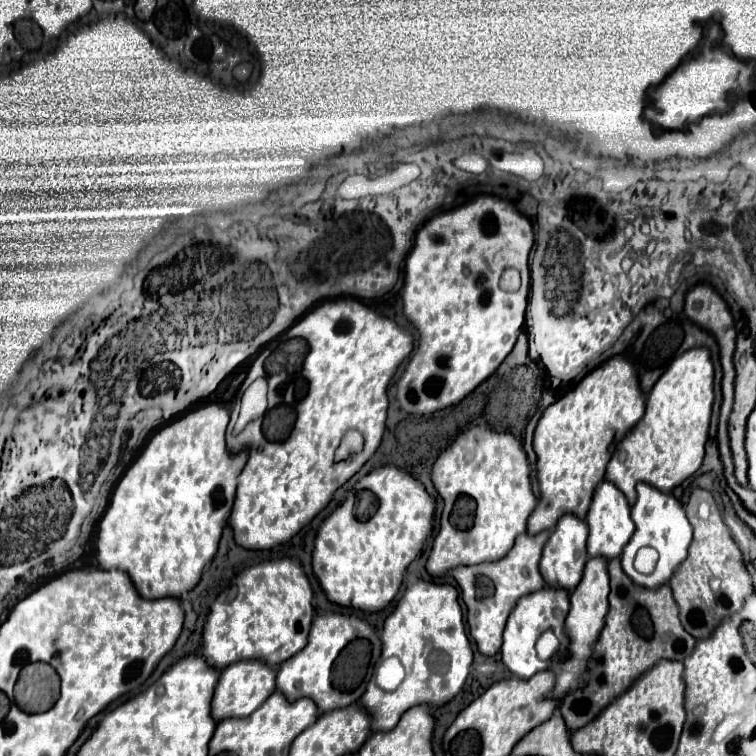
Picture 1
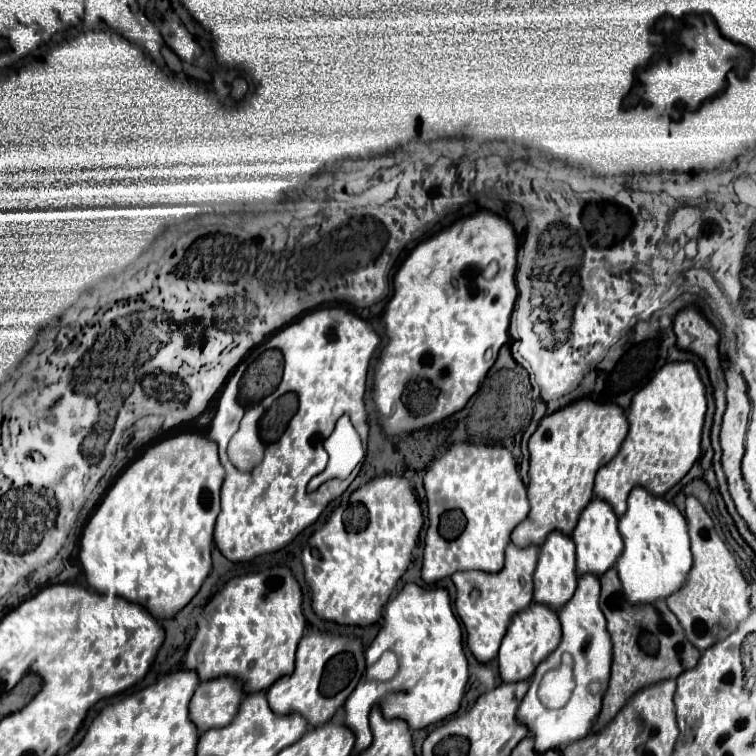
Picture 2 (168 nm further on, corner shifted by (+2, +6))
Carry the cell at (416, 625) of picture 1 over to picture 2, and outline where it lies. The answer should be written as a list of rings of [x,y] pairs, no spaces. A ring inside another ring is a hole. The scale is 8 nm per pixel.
[[[405,584],[405,588],[385,606],[383,626],[377,634],[377,638],[371,642],[371,646],[365,652],[365,662],[373,664],[385,650],[391,650],[399,660],[399,670],[395,678],[379,682],[379,680],[361,680],[353,694],[345,702],[345,720],[343,724],[355,734],[355,754],[365,750],[371,744],[371,730],[369,730],[369,714],[373,706],[379,706],[385,720],[405,720],[411,730],[427,728],[429,724],[441,722],[447,716],[455,714],[459,710],[463,690],[467,684],[467,660],[463,654],[463,638],[461,638],[461,626],[451,610],[451,600],[445,588],[421,588],[417,584]]]

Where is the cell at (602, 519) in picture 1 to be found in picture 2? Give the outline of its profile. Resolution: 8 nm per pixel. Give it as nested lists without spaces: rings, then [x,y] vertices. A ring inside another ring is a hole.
[[[593,498],[589,502],[589,506],[581,512],[581,518],[579,518],[577,528],[575,528],[571,538],[573,538],[575,548],[577,548],[577,576],[585,576],[585,574],[601,576],[601,574],[605,574],[609,568],[615,566],[617,558],[623,552],[623,540],[621,540],[619,530],[617,530],[617,516],[615,516],[613,508],[599,498]]]

